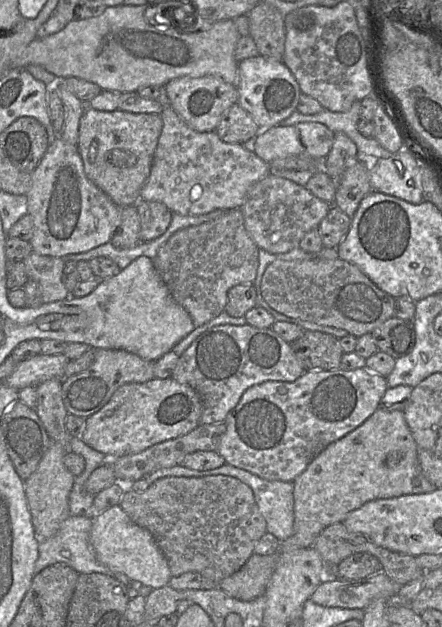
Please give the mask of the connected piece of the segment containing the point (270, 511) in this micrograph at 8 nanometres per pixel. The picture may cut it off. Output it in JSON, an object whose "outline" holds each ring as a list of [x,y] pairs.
{"outline":[[[225,463],[223,466],[206,470],[192,470],[181,465],[164,468],[155,471],[154,473],[144,477],[149,484],[164,477],[186,477],[186,478],[200,478],[207,476],[226,475],[234,477],[244,484],[248,485],[254,494],[254,499],[257,507],[266,521],[267,532],[274,535],[280,542],[286,540],[293,534],[294,530],[294,511],[293,511],[293,483],[284,481],[269,481],[262,479],[244,469],[240,469]]]}

